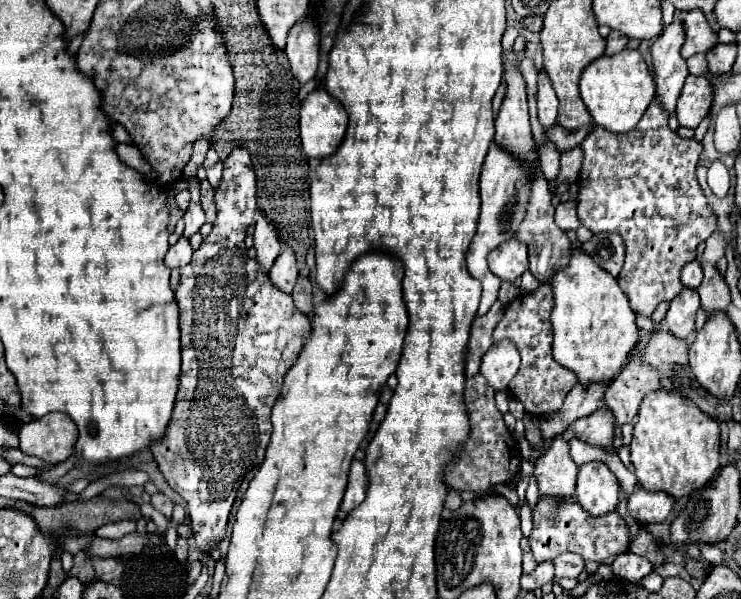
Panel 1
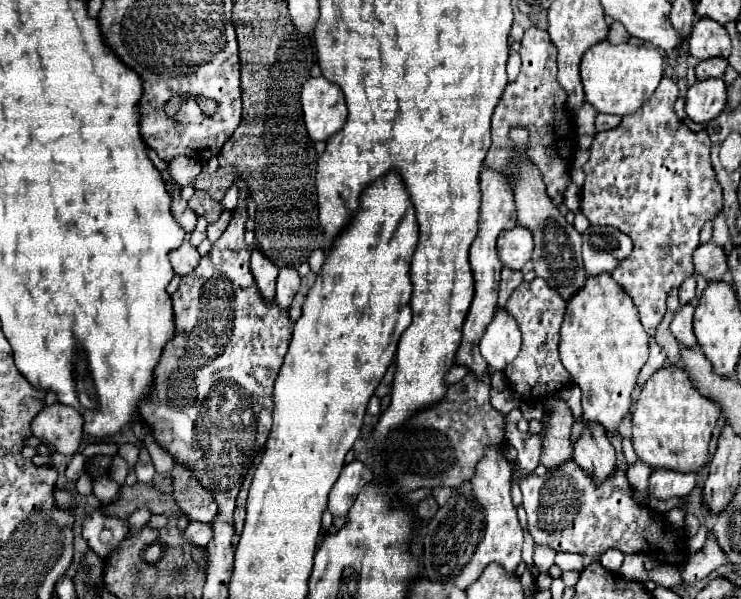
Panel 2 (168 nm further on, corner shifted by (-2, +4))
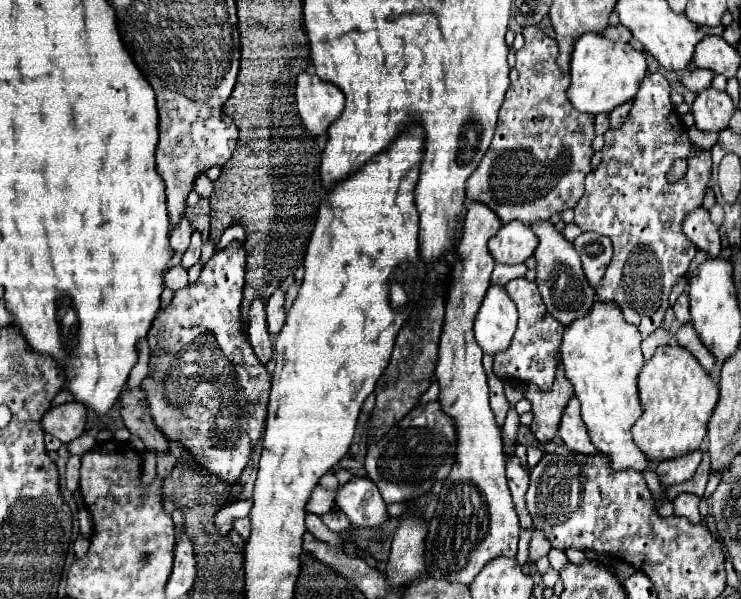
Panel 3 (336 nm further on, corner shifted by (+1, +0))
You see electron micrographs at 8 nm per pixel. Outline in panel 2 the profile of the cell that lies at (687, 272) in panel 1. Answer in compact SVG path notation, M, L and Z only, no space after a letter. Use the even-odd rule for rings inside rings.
M695 276L687 278L679 288L679 302L681 304L693 304L695 302Z

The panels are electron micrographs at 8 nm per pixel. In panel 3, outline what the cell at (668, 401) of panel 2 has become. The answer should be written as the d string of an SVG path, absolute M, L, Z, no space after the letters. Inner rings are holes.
M660 346L640 370L638 392L642 416L632 426L632 436L650 462L680 458L702 446L718 388L690 352L680 346Z

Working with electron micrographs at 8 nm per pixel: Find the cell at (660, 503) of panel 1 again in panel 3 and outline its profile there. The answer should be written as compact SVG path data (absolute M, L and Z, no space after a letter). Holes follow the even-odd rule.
M696 450L688 456L676 458L676 460L664 460L656 466L656 476L660 480L662 486L674 486L674 484L682 484L686 480L690 480L700 464L702 452Z

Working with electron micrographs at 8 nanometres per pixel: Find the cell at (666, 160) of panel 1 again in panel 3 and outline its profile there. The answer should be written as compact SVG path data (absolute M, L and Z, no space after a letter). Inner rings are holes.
M654 72L648 74L638 90L638 94L632 100L632 108L628 118L618 130L608 130L604 134L604 148L602 148L602 160L596 170L592 170L586 176L586 190L580 202L576 204L574 222L582 228L582 232L594 230L598 234L604 234L614 244L614 258L608 266L604 278L598 284L596 296L602 302L616 302L624 318L638 326L642 336L652 334L656 328L660 328L664 312L668 308L668 294L682 280L682 276L688 272L696 248L688 242L688 238L682 232L684 218L702 206L708 184L710 184L710 150L696 150L688 138L688 130L684 128L672 100L670 100L670 84L664 78L664 74ZM676 160L688 160L686 174L670 182L668 170Z

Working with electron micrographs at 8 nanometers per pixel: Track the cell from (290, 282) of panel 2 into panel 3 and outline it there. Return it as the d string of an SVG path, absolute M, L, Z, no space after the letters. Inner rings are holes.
M278 288L266 302L266 318L268 318L270 334L278 334L284 326L284 320L286 320L284 300L286 300L286 294L284 294L284 290Z

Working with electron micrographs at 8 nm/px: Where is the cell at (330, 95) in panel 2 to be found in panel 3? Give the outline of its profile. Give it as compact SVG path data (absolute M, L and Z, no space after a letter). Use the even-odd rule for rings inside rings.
M300 74L296 80L296 104L306 130L320 136L340 118L344 110L344 94L316 74Z

